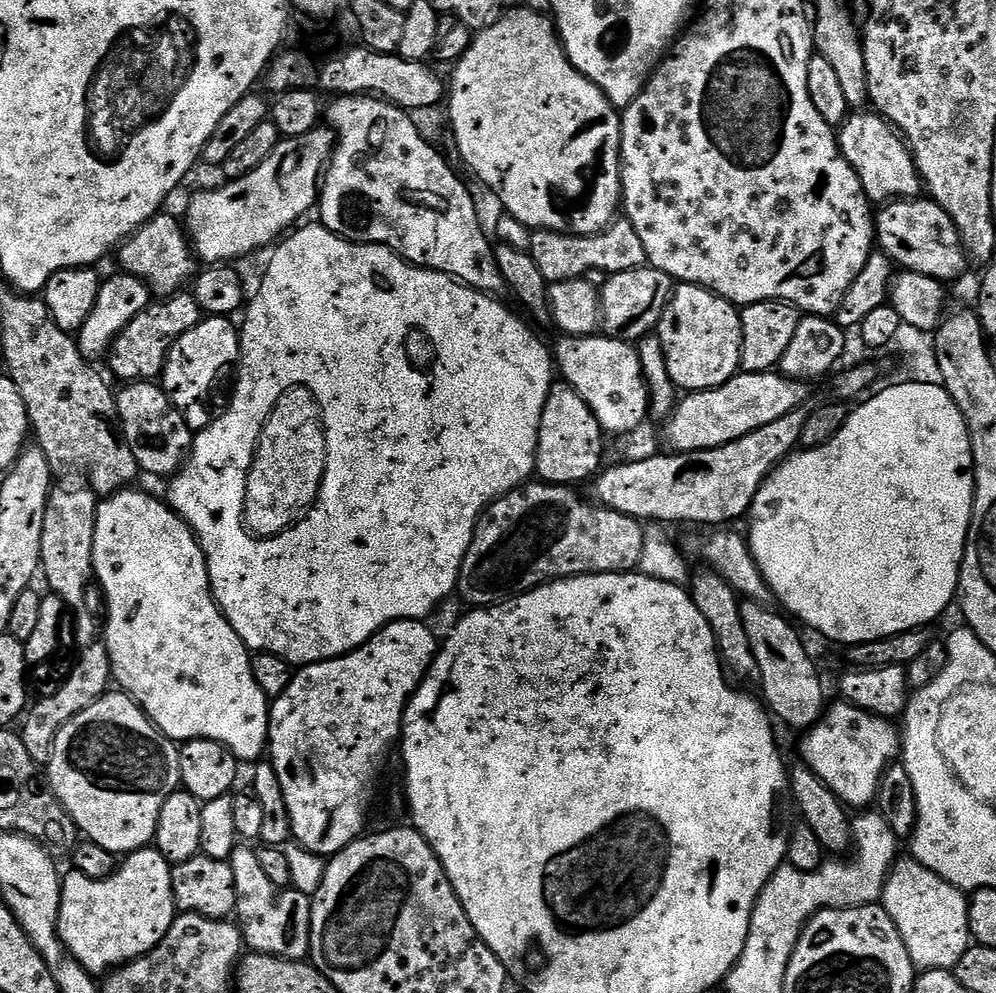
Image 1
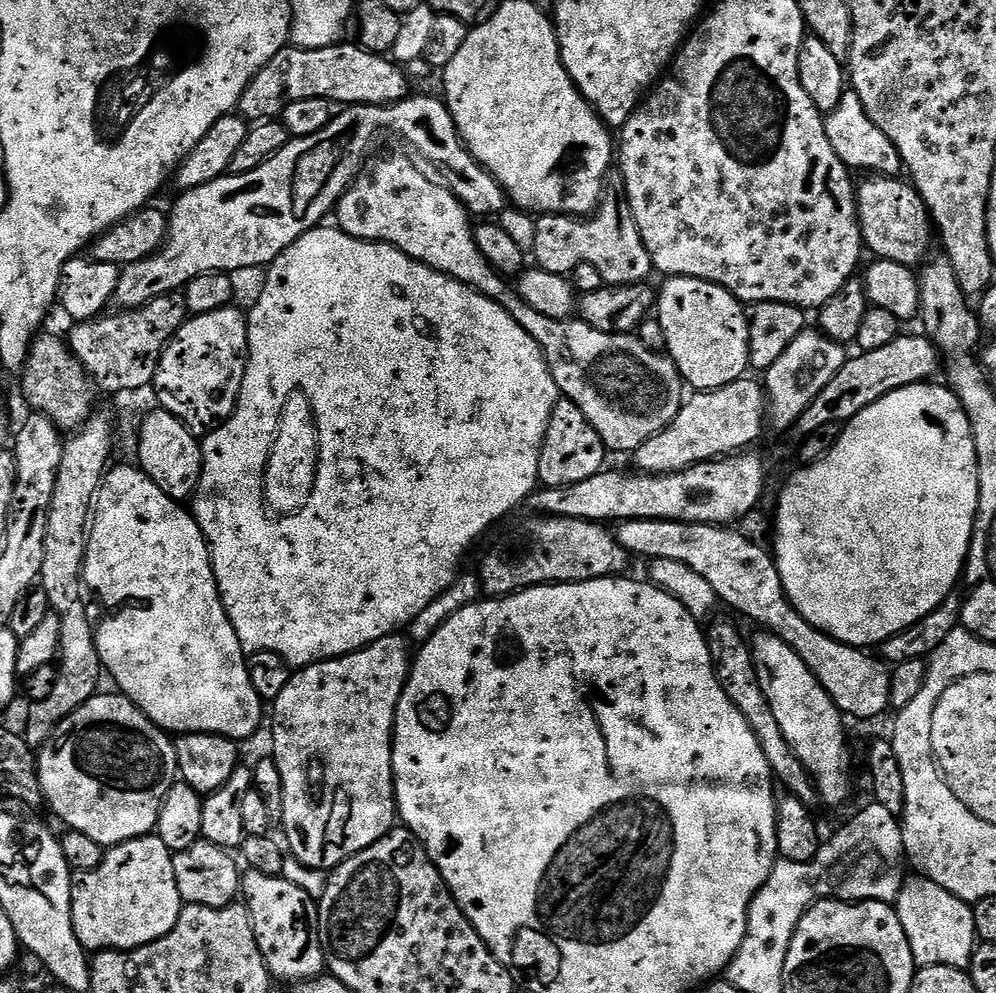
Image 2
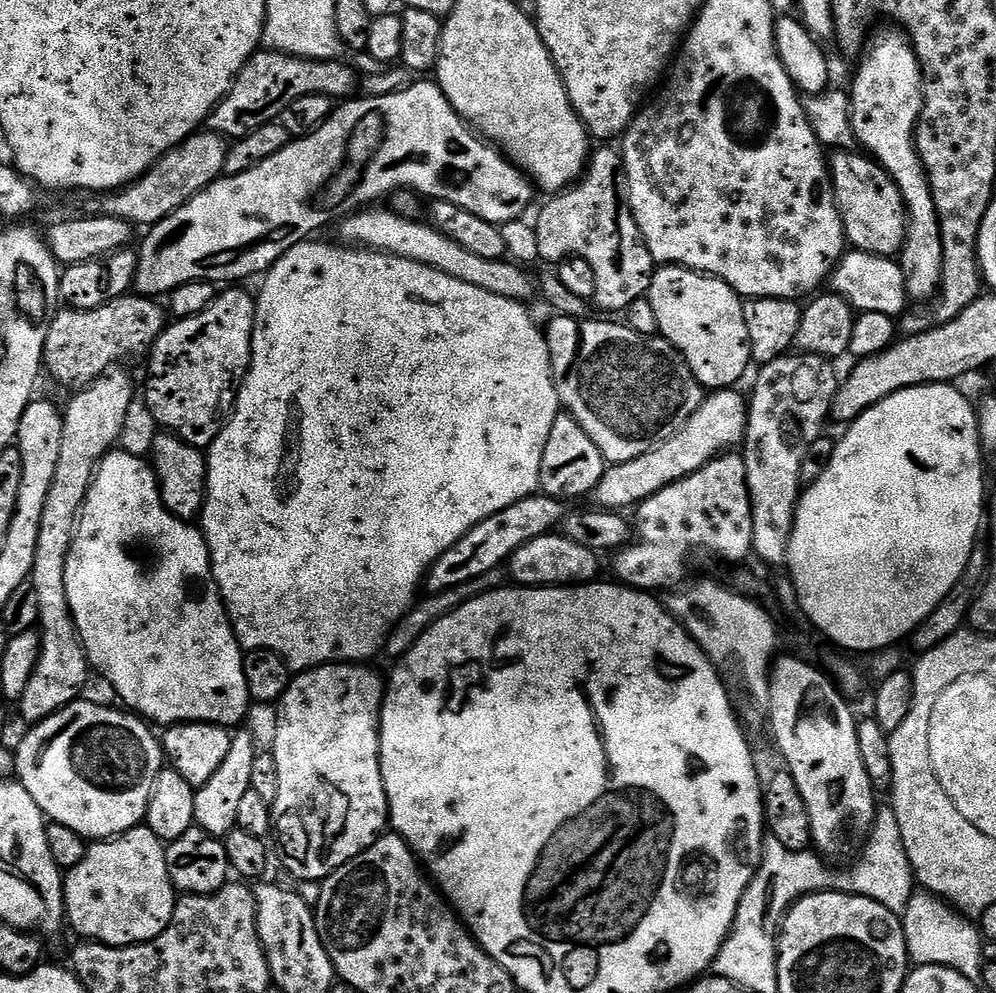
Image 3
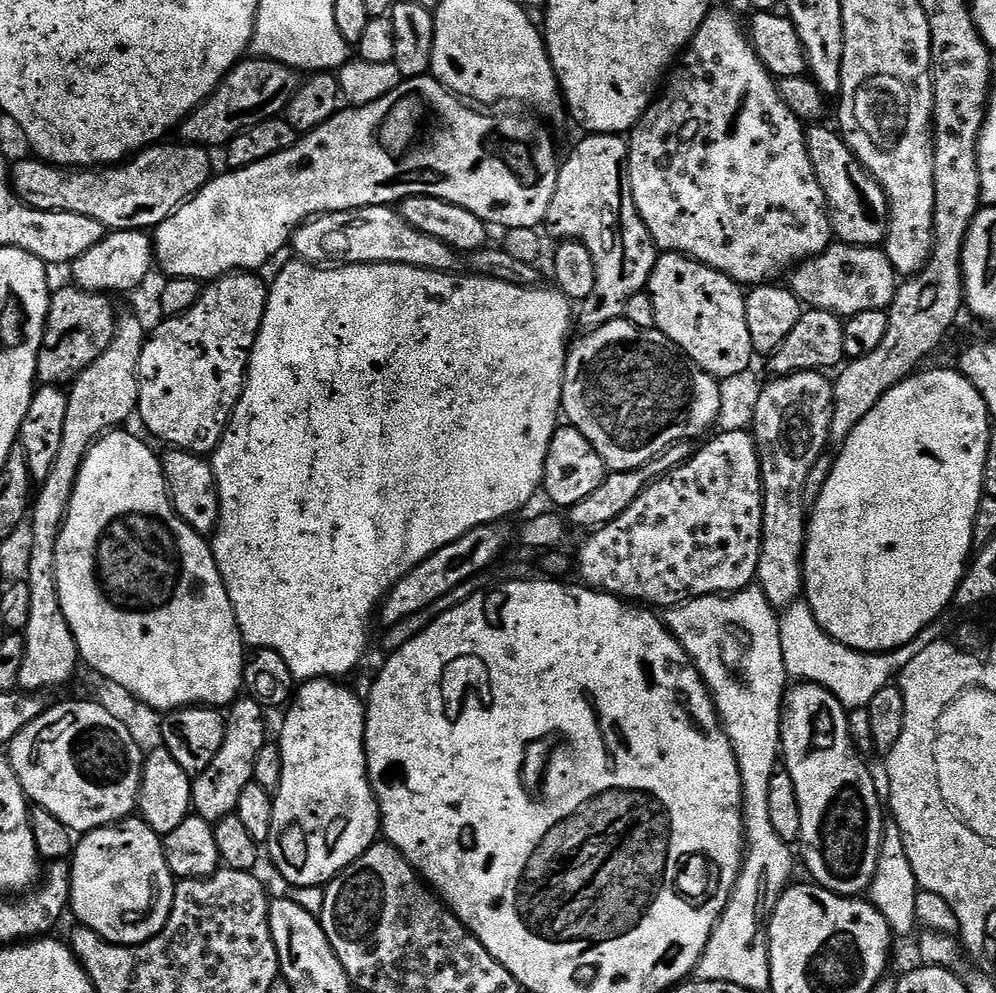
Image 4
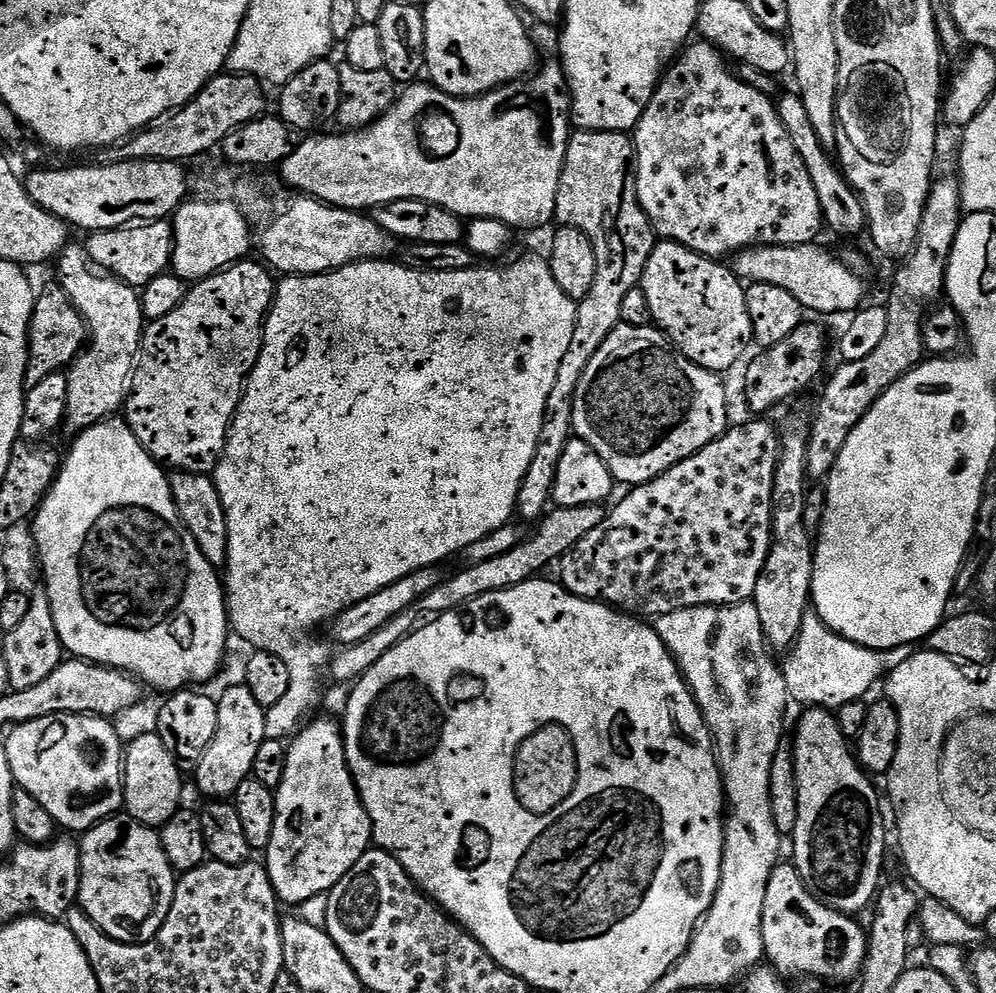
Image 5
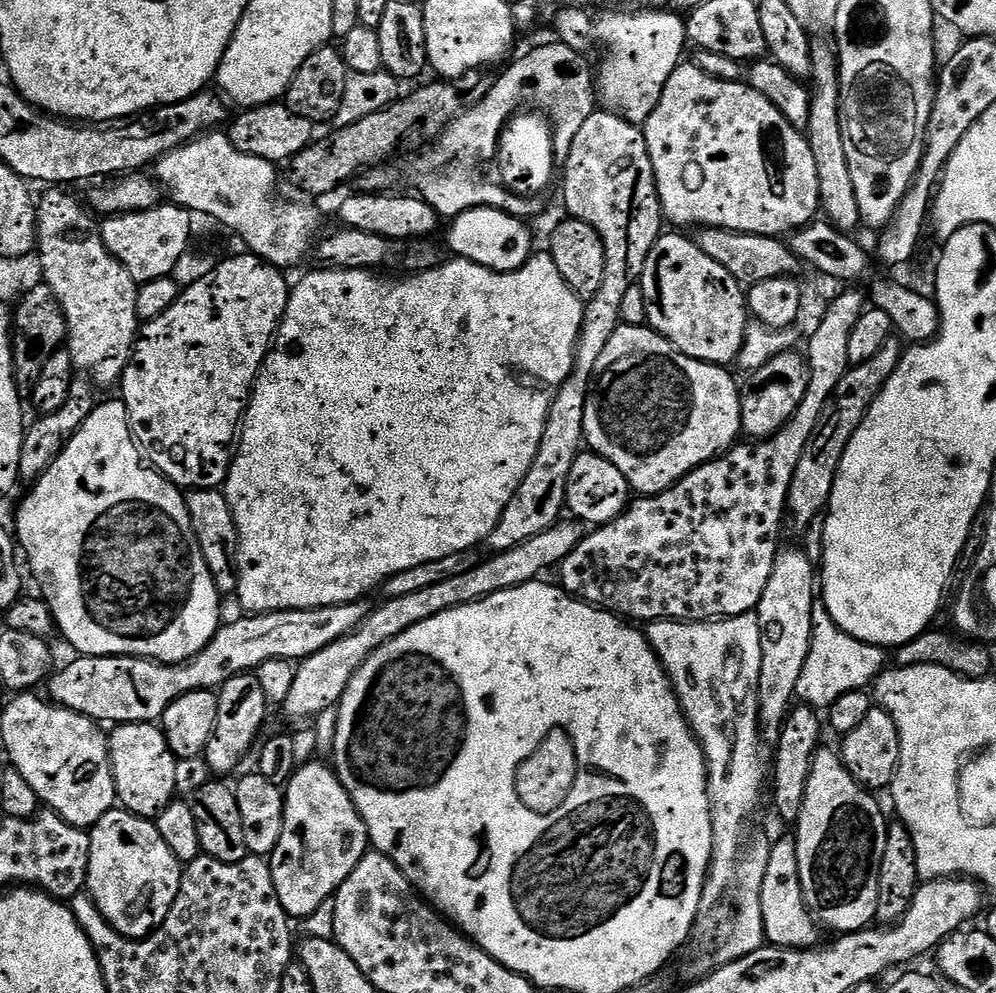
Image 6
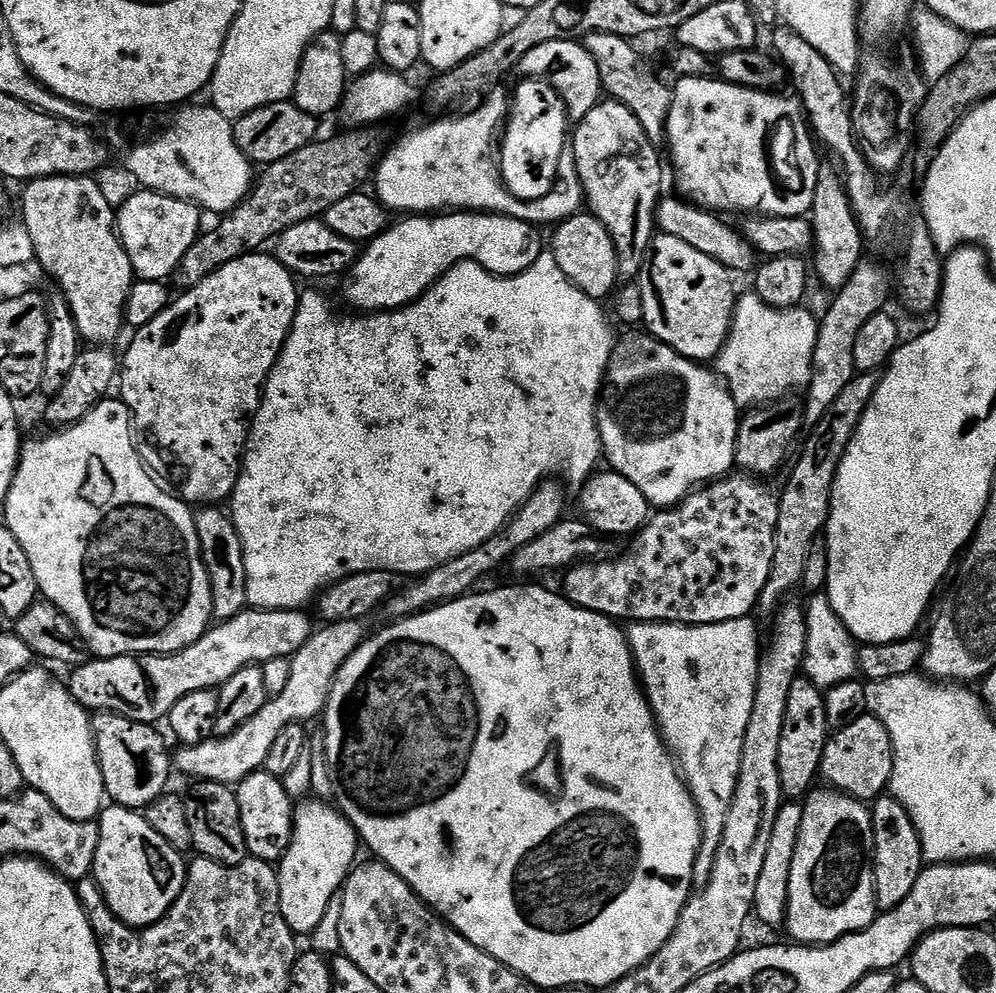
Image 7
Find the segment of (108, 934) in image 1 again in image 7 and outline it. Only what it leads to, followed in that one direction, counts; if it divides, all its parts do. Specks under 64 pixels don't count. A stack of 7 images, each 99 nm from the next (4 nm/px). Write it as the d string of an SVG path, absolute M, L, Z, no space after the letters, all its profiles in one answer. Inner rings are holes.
M108 806L101 811L98 823L98 854L94 854L94 866L90 875L98 882L110 910L123 924L132 928L148 928L151 924L157 924L182 894L184 880L188 877L185 857L178 850L174 850L174 846L170 846L170 842L166 842L166 838L162 838L162 834L158 834L154 826L150 826L147 815L139 811Z

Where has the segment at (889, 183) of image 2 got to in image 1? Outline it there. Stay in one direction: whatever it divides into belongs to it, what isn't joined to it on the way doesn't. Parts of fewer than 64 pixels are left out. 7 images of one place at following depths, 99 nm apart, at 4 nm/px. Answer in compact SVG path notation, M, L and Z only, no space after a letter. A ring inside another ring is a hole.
M931 198L893 200L883 205L874 216L874 240L879 251L885 252L893 265L906 272L949 282L970 268L968 254L960 243L960 235L950 214Z

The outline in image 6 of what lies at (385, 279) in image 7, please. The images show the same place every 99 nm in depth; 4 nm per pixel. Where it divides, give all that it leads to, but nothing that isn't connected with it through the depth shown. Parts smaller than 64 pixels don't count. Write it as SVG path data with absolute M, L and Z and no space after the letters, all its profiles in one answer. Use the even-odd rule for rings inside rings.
M471 208L451 221L446 244L461 260L469 260L478 266L486 266L495 272L518 270L534 255L532 232L519 216L511 216L500 208Z

